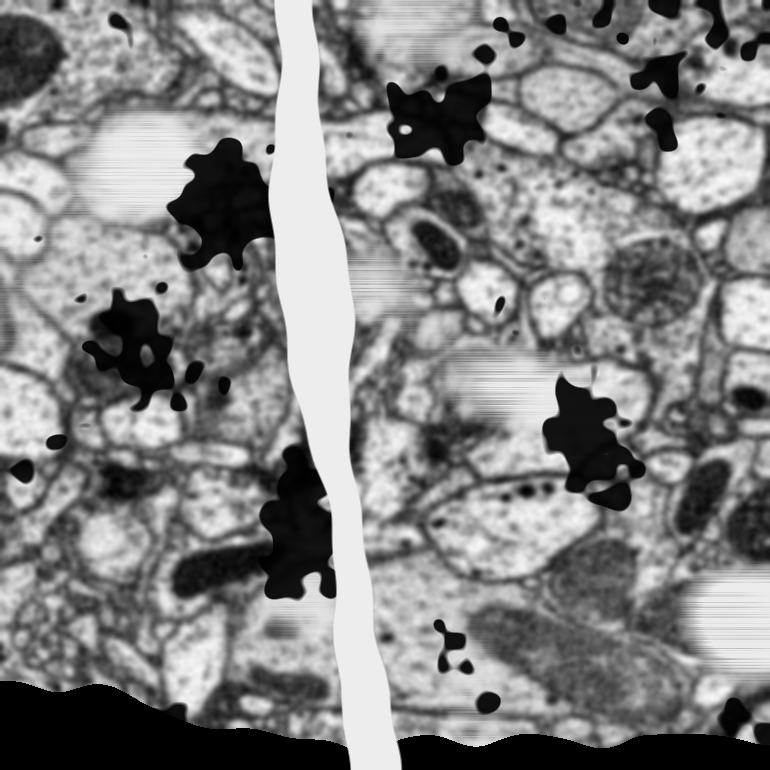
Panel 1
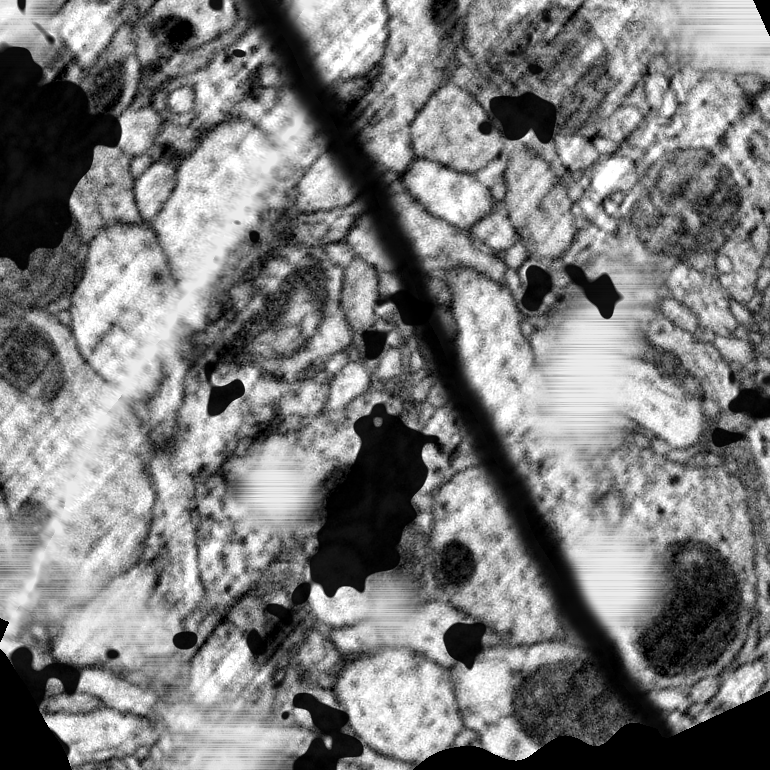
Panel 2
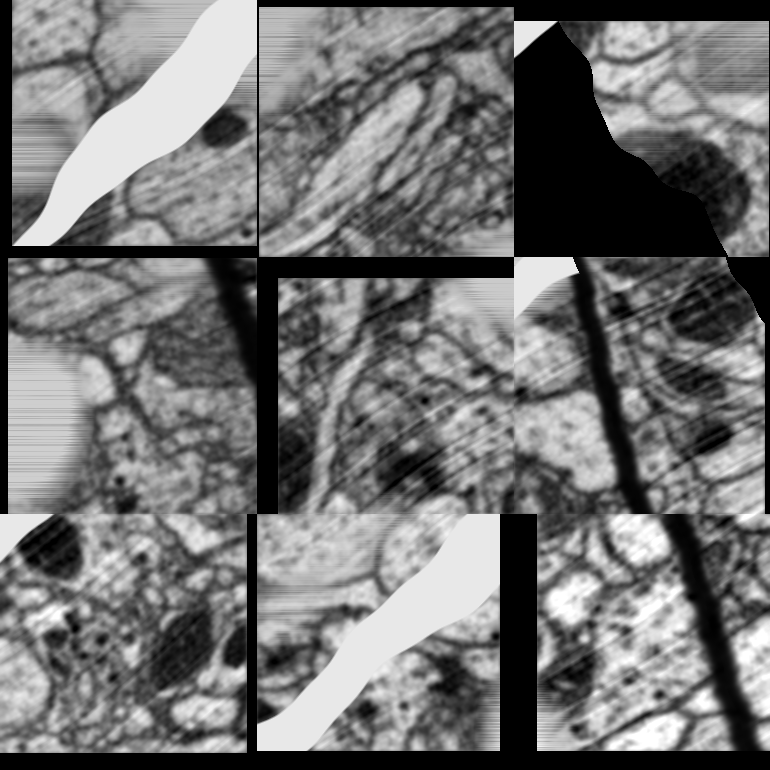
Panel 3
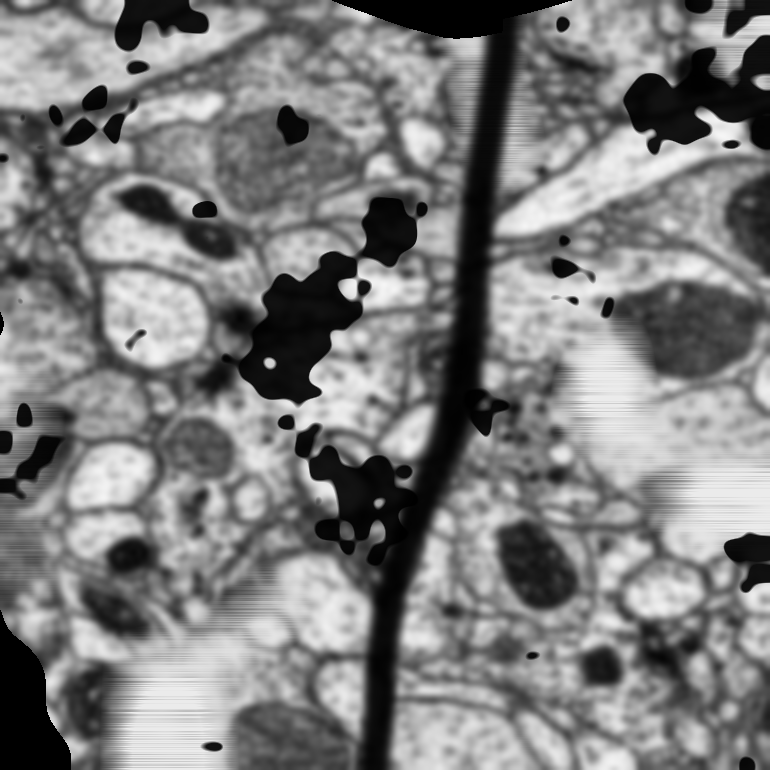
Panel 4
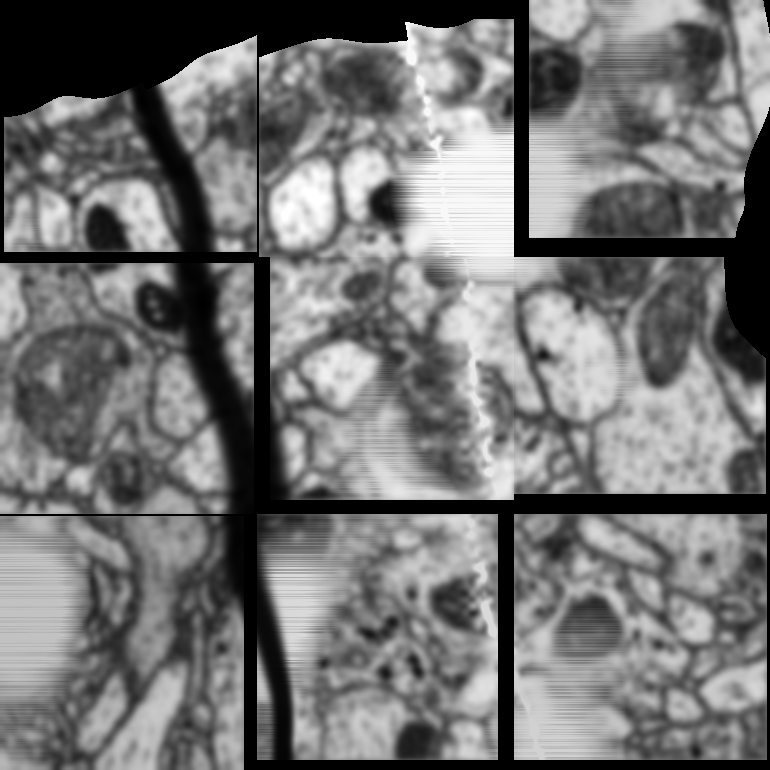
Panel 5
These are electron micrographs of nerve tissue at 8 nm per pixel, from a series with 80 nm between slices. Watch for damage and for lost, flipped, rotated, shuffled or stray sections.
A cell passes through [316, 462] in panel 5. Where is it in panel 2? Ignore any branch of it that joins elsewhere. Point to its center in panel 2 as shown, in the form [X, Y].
[359, 289]

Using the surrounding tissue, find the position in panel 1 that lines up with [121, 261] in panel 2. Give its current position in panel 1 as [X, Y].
[549, 513]

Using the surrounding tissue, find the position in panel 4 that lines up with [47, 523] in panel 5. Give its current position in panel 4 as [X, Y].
[438, 139]

